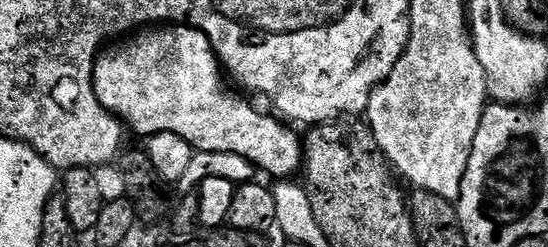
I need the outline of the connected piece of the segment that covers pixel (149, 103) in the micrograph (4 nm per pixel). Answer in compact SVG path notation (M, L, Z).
M166 24L149 32L135 33L130 40L127 46L120 47L106 63L103 61L97 67L92 89L98 93L99 103L102 101L112 110L110 112L121 116L127 123L139 122L147 130L147 135L179 134L199 151L239 154L253 162L261 171L271 170L278 174L274 176L279 179L286 180L294 176L298 170L297 136L284 123L261 114L256 107L241 102L236 95L229 94L222 87L222 70L218 67L220 58L216 50L210 47L211 35L185 24Z

